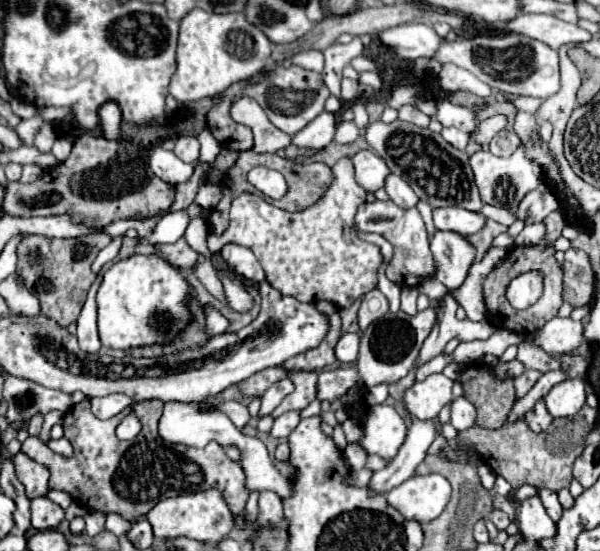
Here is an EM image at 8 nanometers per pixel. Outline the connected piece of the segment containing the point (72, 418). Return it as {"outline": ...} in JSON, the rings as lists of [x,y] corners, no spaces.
{"outline":[[[83,399],[63,417],[65,439],[69,439],[75,449],[71,459],[55,455],[45,443],[41,443],[39,437],[29,437],[21,451],[49,469],[51,489],[69,493],[83,507],[99,509],[103,513],[117,513],[129,521],[147,515],[147,511],[151,511],[151,507],[163,499],[183,493],[197,493],[203,489],[217,489],[227,501],[231,513],[235,517],[243,515],[249,493],[245,489],[245,473],[241,465],[231,461],[219,443],[209,443],[207,447],[197,449],[163,441],[157,431],[163,405],[165,403],[159,399],[137,403],[131,411],[139,417],[143,427],[131,441],[121,441],[117,439],[115,429],[125,417],[125,411],[101,421],[91,413],[89,399]]]}

